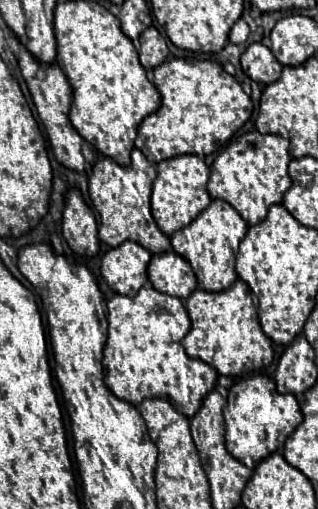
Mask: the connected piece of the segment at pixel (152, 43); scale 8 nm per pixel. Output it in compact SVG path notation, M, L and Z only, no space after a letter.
M147 28L141 34L141 48L139 48L139 58L145 70L153 70L155 66L163 64L169 56L169 48L165 38L157 32L157 28Z

